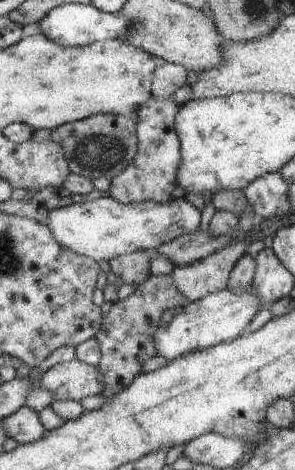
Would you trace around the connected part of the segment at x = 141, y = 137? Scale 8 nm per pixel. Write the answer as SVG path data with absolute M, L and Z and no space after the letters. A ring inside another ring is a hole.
M150 96L145 105L139 106L136 125L136 154L133 161L114 177L107 194L120 204L152 201L167 203L176 194L176 173L180 160L180 143L174 130L174 119L180 106L169 97Z

